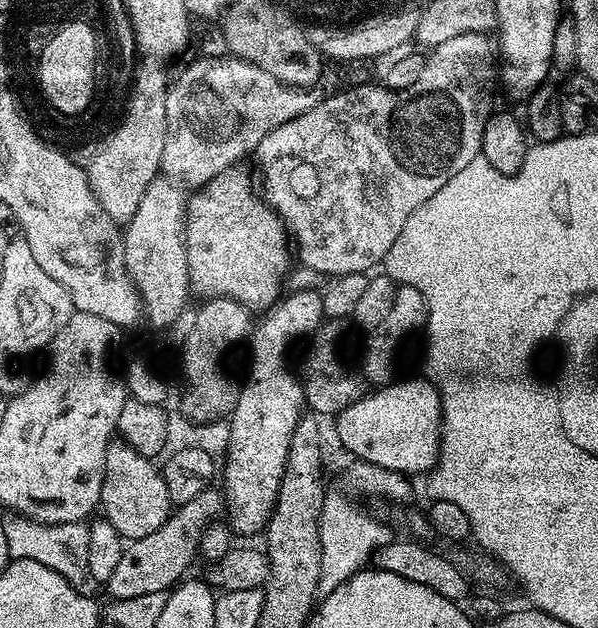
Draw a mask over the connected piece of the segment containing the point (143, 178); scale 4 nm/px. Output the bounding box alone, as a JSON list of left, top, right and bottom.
[87,68,170,222]

